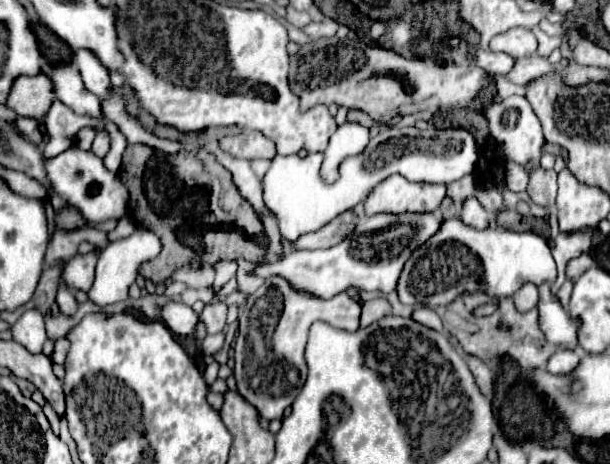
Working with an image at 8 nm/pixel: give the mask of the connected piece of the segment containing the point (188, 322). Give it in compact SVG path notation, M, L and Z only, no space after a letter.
M168 300L162 306L162 320L172 332L182 334L182 336L192 336L194 326L198 322L198 314L190 306L186 306L184 302Z

